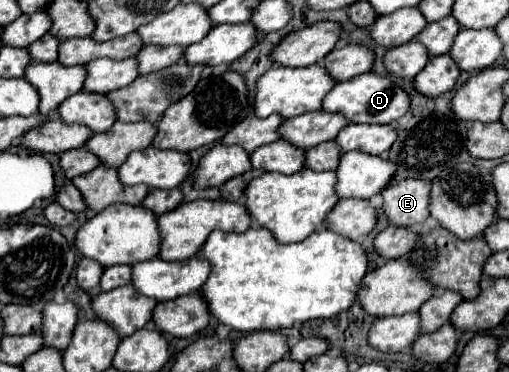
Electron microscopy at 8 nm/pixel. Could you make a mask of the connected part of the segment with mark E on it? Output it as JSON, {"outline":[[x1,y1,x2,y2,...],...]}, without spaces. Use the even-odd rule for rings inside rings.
{"outline":[[405,179,399,183,391,183,383,191,383,211,393,225,419,225,429,217,429,193,431,185,423,179]]}

